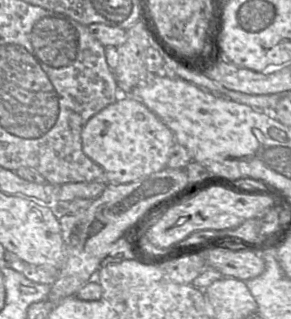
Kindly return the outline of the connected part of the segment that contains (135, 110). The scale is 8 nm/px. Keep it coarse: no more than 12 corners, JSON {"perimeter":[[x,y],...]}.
{"perimeter":[[138,98],[81,131],[108,184],[167,167],[174,133]]}

